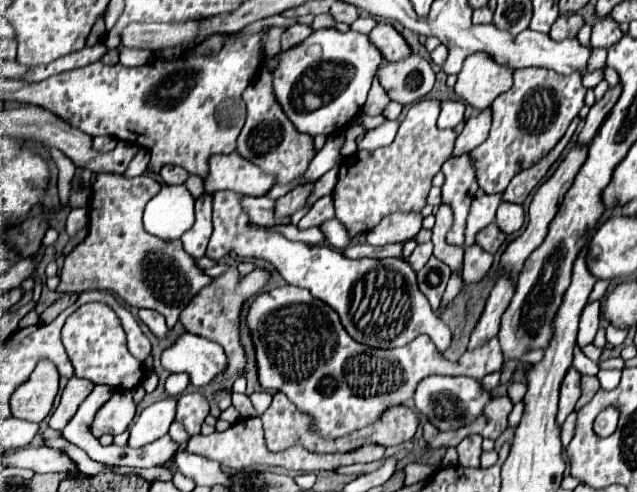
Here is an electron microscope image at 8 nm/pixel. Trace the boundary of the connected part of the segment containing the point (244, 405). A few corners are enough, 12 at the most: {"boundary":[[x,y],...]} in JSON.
{"boundary":[[233,393],[243,418],[260,416],[246,394]]}

